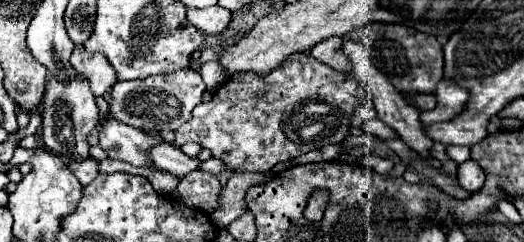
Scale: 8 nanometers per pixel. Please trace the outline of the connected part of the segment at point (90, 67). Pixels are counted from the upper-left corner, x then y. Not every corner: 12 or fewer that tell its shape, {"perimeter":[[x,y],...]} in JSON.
{"perimeter":[[74,47],[70,65],[90,79],[102,97],[116,83],[112,65],[100,53]]}

